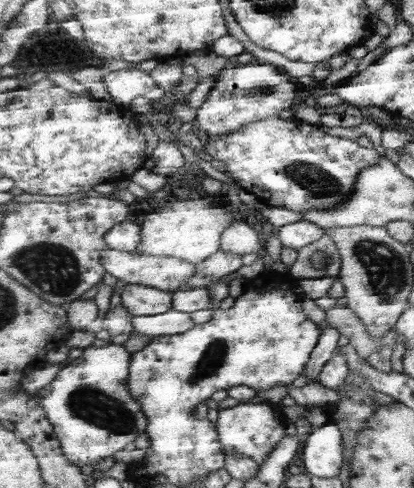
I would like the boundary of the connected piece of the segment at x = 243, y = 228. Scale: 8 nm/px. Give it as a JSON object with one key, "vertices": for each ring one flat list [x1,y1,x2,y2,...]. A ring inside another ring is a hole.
{"vertices":[[233,218,233,224,221,238,221,251,233,255,251,255,262,248,262,239,259,233,245,221]]}

